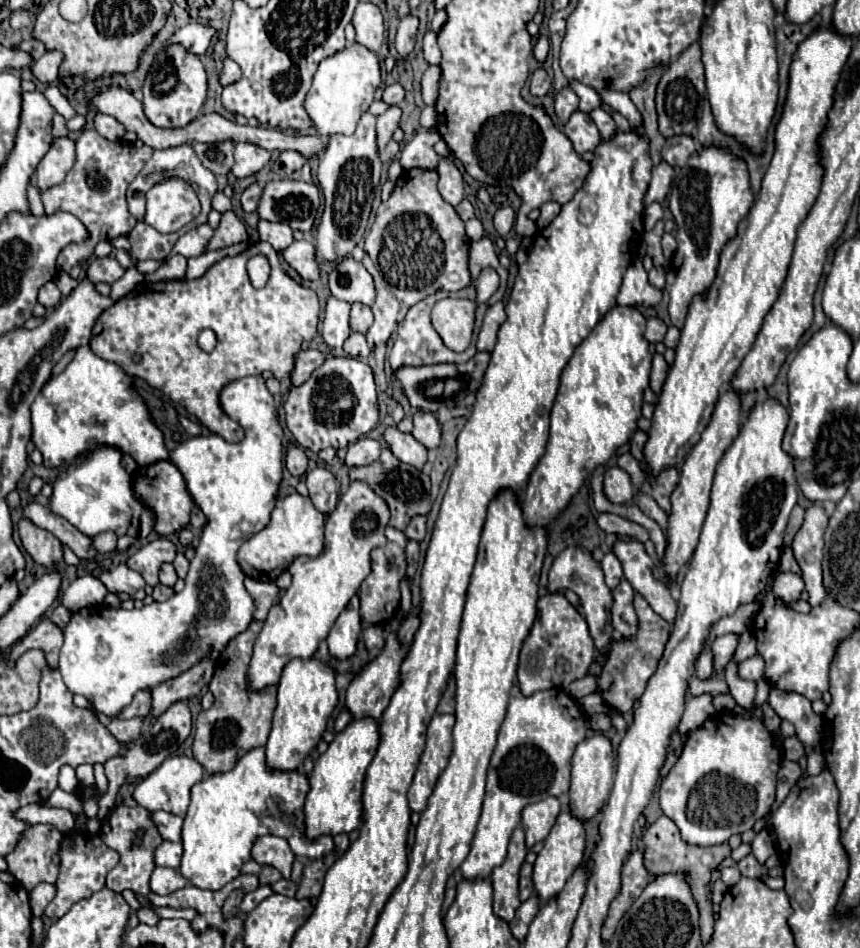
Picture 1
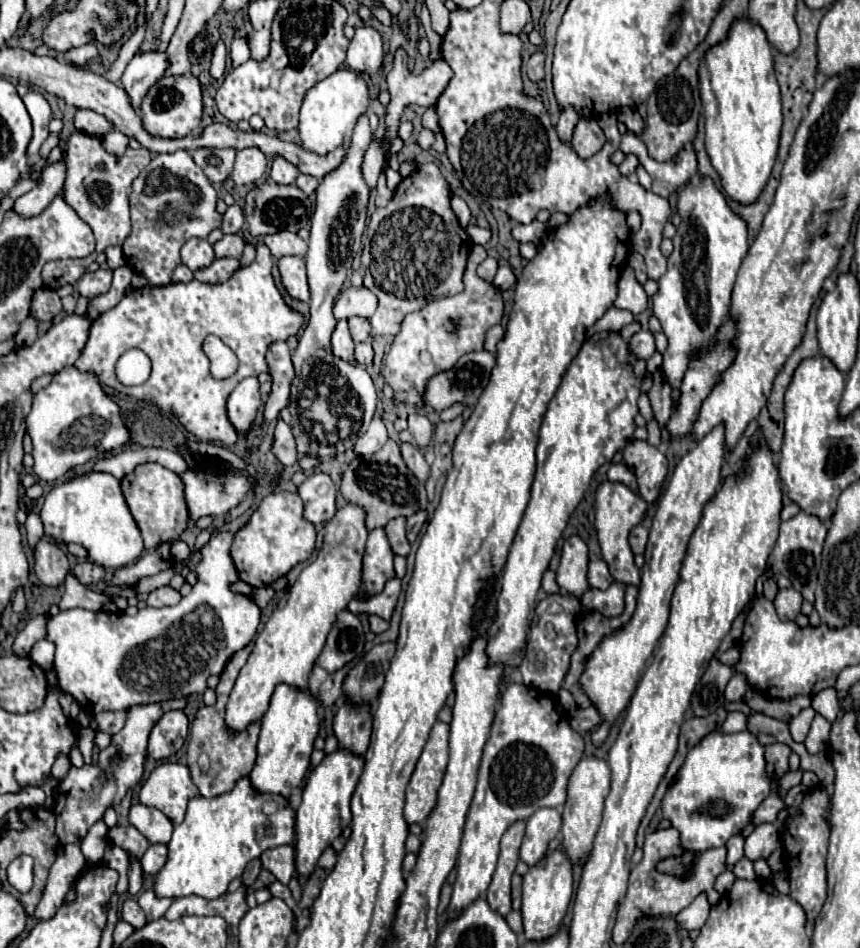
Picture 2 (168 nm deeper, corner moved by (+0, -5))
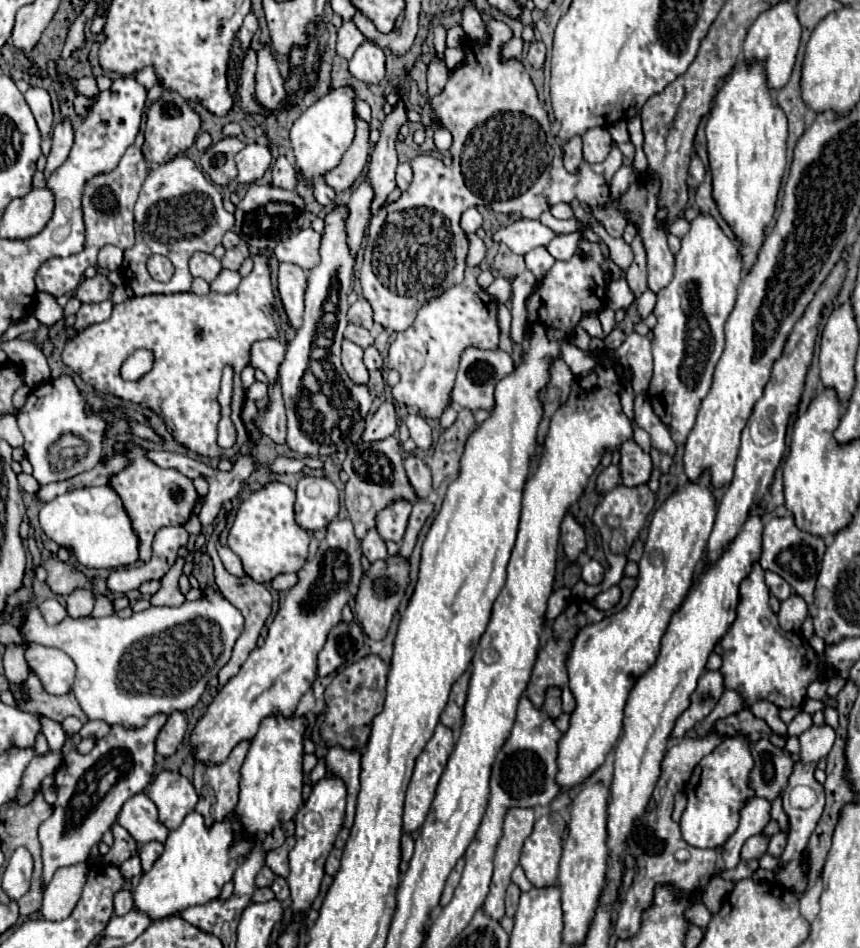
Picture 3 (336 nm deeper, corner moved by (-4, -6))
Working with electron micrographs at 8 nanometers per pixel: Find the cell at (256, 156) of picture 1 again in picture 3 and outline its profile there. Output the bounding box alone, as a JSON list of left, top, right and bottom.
[237,144,271,184]

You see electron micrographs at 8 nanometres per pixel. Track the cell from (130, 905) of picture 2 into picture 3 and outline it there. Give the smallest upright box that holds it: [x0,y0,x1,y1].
[113,890,133,916]

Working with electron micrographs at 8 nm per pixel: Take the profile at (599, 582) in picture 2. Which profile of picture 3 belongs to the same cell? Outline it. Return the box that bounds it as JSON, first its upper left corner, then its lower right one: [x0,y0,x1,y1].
[581,560,603,586]

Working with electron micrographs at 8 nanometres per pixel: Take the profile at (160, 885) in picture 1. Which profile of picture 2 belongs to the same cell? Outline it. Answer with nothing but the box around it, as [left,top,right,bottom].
[139,887,173,921]

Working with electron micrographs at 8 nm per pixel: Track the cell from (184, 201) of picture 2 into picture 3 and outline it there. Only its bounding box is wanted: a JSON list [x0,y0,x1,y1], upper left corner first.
[121,156,233,296]

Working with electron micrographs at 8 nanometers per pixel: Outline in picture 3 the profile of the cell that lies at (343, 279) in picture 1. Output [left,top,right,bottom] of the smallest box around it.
[349,298,373,328]

